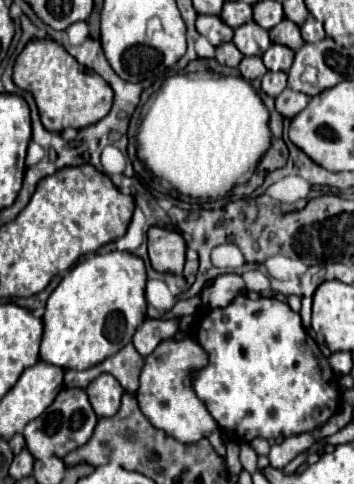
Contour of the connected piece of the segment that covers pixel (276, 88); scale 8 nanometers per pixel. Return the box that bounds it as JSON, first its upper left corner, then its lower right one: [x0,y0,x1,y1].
[261,72,287,96]

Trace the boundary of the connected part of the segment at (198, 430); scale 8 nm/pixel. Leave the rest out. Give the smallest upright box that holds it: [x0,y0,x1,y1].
[137,338,217,444]

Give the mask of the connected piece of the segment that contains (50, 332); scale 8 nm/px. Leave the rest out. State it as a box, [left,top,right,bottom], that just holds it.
[41,250,147,370]

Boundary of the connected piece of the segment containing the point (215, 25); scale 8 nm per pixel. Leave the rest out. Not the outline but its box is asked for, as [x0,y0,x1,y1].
[197,14,233,46]

